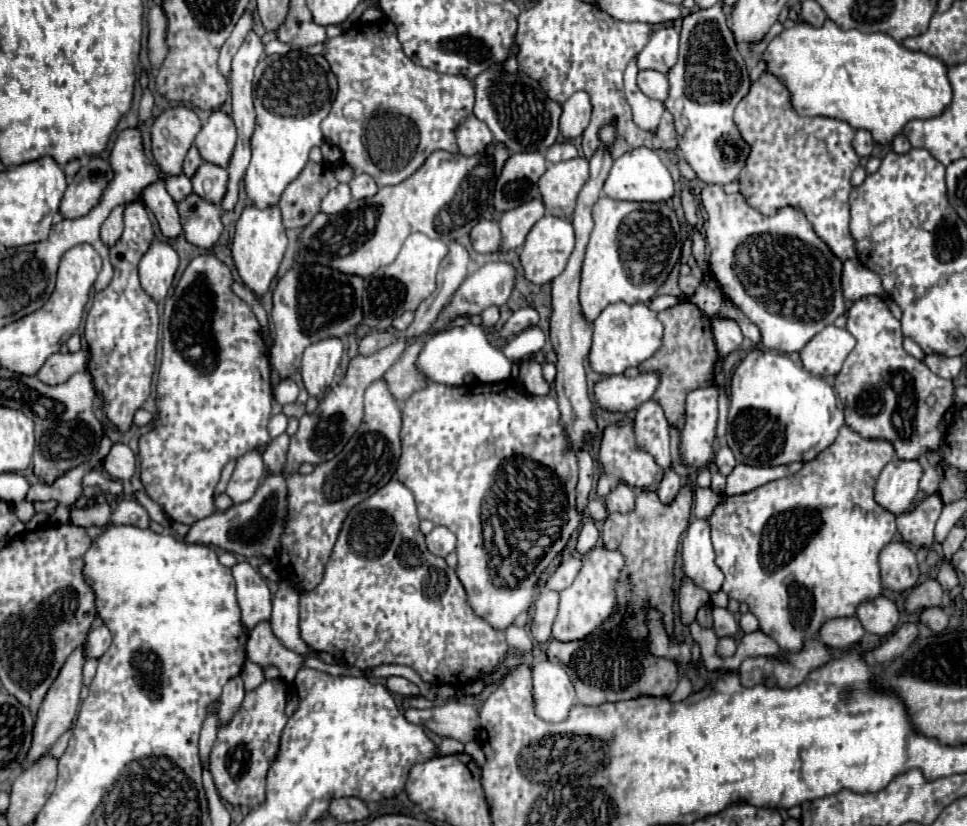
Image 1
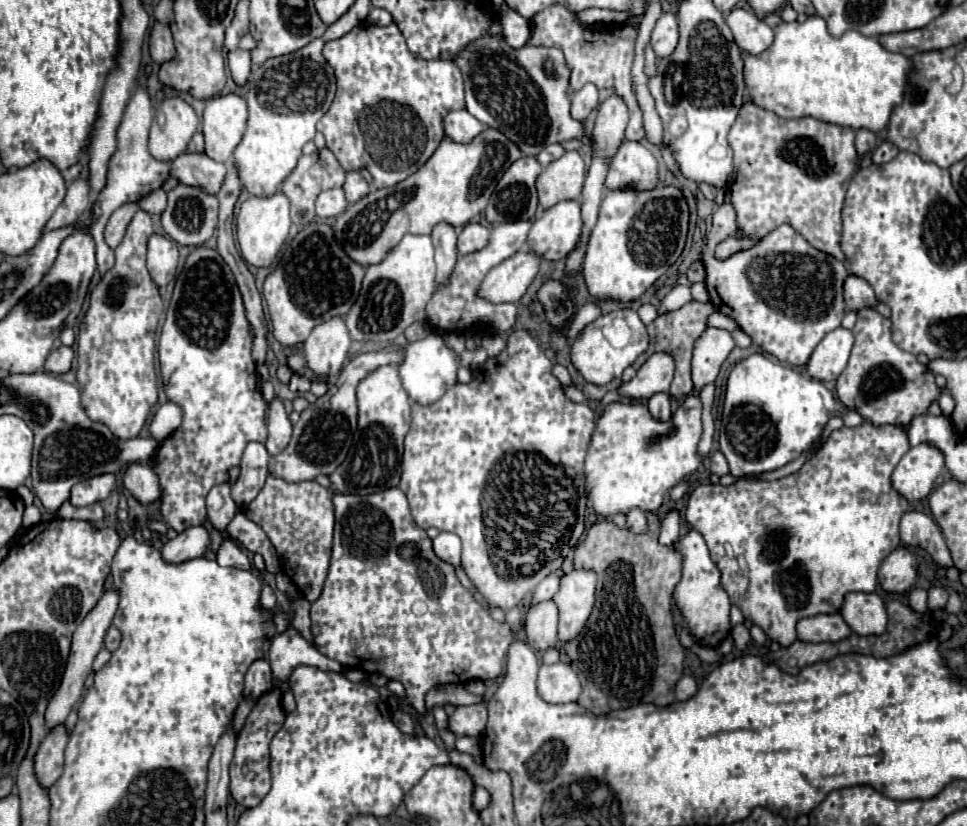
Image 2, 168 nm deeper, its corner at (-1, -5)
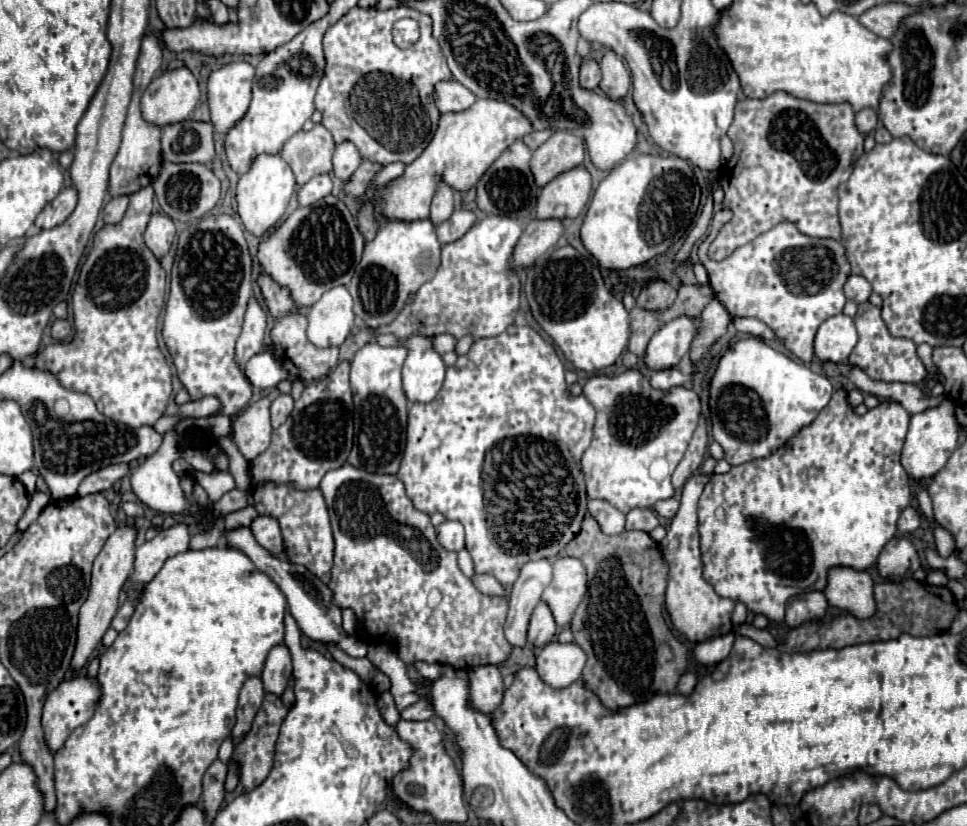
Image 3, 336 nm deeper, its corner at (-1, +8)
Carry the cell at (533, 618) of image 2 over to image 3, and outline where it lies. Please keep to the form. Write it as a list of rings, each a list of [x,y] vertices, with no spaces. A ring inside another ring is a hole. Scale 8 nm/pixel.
[[[540,602],[536,610],[532,612],[530,626],[528,626],[528,642],[534,644],[536,648],[548,644],[556,636],[556,620],[552,616],[552,610],[548,608],[546,602]]]

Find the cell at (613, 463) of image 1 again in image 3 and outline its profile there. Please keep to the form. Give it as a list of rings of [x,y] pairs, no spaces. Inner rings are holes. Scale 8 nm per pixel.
[[[626,370],[614,378],[590,378],[584,384],[584,396],[596,408],[594,438],[582,456],[588,498],[606,500],[628,514],[632,508],[652,508],[656,500],[674,496],[670,476],[698,424],[698,394],[684,386],[656,392],[638,370]]]

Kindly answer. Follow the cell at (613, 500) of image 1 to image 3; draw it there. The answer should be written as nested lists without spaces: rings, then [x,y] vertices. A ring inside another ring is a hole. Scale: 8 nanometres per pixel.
[[[636,508],[636,510],[630,510],[626,514],[626,530],[644,530],[644,532],[650,532],[658,524],[660,524],[658,516],[654,514],[654,510],[648,510],[648,508]]]

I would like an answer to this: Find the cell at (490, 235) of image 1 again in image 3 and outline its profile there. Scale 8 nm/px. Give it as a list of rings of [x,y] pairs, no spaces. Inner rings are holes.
[[[456,210],[450,220],[446,220],[444,224],[440,224],[440,228],[436,228],[436,236],[440,240],[440,244],[448,244],[448,242],[456,242],[458,238],[462,238],[474,224],[476,224],[476,216],[470,210]]]

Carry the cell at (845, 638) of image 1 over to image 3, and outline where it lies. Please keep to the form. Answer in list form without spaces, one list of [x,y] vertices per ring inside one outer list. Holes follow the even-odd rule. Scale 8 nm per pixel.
[[[808,592],[802,600],[792,600],[786,608],[786,624],[790,628],[800,626],[808,620],[820,620],[826,616],[828,600],[822,592]]]

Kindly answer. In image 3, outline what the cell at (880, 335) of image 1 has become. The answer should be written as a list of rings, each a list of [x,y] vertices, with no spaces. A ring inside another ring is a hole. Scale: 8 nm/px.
[[[870,302],[858,304],[858,312],[854,316],[856,330],[858,330],[858,344],[850,354],[848,364],[854,368],[864,370],[872,380],[882,382],[906,382],[906,384],[918,384],[928,376],[926,366],[916,354],[916,344],[908,338],[894,338],[888,332],[886,322],[880,316],[880,308],[876,308]]]

